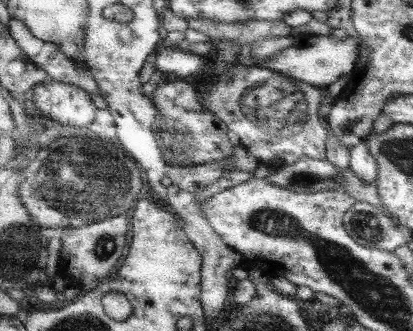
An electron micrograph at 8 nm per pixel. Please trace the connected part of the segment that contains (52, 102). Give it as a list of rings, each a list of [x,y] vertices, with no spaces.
[[[46,81],[35,88],[32,108],[55,124],[79,128],[94,122],[98,110],[87,90],[62,81]]]

